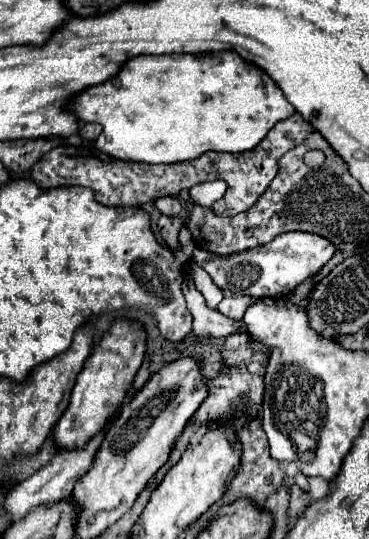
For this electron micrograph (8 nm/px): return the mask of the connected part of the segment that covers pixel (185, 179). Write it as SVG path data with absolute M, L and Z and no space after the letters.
M296 112L290 118L280 120L254 150L248 150L244 154L206 152L194 160L164 166L118 160L96 150L94 146L58 146L52 152L44 154L32 166L32 180L42 190L64 186L86 186L104 206L144 206L162 196L178 196L182 190L190 190L192 186L202 182L224 180L228 184L228 190L224 198L212 206L212 210L222 216L234 216L256 204L256 200L262 196L262 192L278 174L280 156L284 156L302 140L306 140L306 136L312 132L314 132L312 124Z

